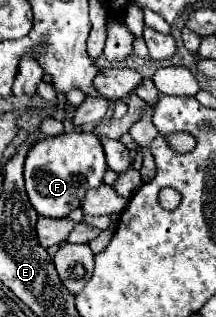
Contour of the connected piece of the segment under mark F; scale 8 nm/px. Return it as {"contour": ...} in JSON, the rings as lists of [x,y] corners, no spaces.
{"contour":[[[62,133],[56,137],[46,137],[36,141],[26,155],[26,193],[38,215],[62,219],[80,207],[86,191],[102,185],[104,171],[104,149],[94,133]]]}

